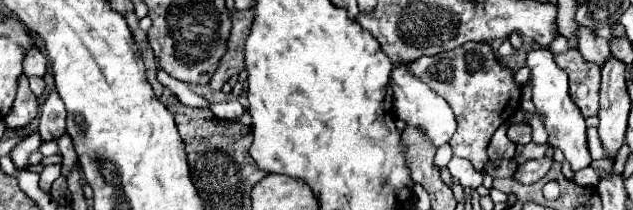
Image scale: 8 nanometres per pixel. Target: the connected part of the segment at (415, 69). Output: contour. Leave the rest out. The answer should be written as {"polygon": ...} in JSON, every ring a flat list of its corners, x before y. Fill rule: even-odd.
{"polygon":[[465,43,453,51,431,57,419,57,409,65,409,71,441,95,457,117,457,133,449,145,455,157,467,159,477,171,489,161,487,145,497,127,511,119,519,107,521,89,513,81,511,69,503,67,487,43]]}

